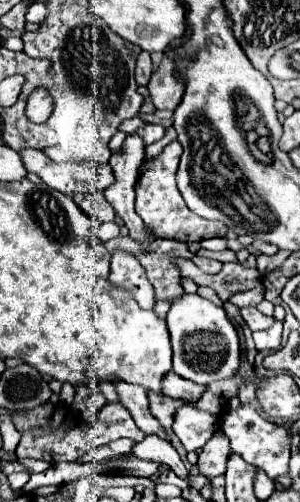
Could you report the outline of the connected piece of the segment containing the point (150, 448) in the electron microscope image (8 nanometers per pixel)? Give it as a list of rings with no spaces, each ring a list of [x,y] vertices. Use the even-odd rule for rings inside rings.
[[[147,436],[143,442],[135,444],[135,446],[131,448],[131,454],[135,454],[135,456],[141,458],[141,460],[161,460],[161,462],[167,464],[179,478],[183,478],[185,482],[189,482],[189,472],[187,472],[185,464],[181,462],[177,450],[175,450],[169,442],[157,438],[157,436]]]

